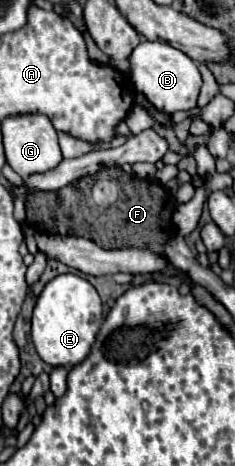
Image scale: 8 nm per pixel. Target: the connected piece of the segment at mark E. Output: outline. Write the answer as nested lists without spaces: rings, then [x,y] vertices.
[[[72,273],[54,277],[42,289],[32,315],[32,343],[40,359],[52,367],[74,367],[82,363],[90,353],[102,317],[102,301],[84,277]]]

